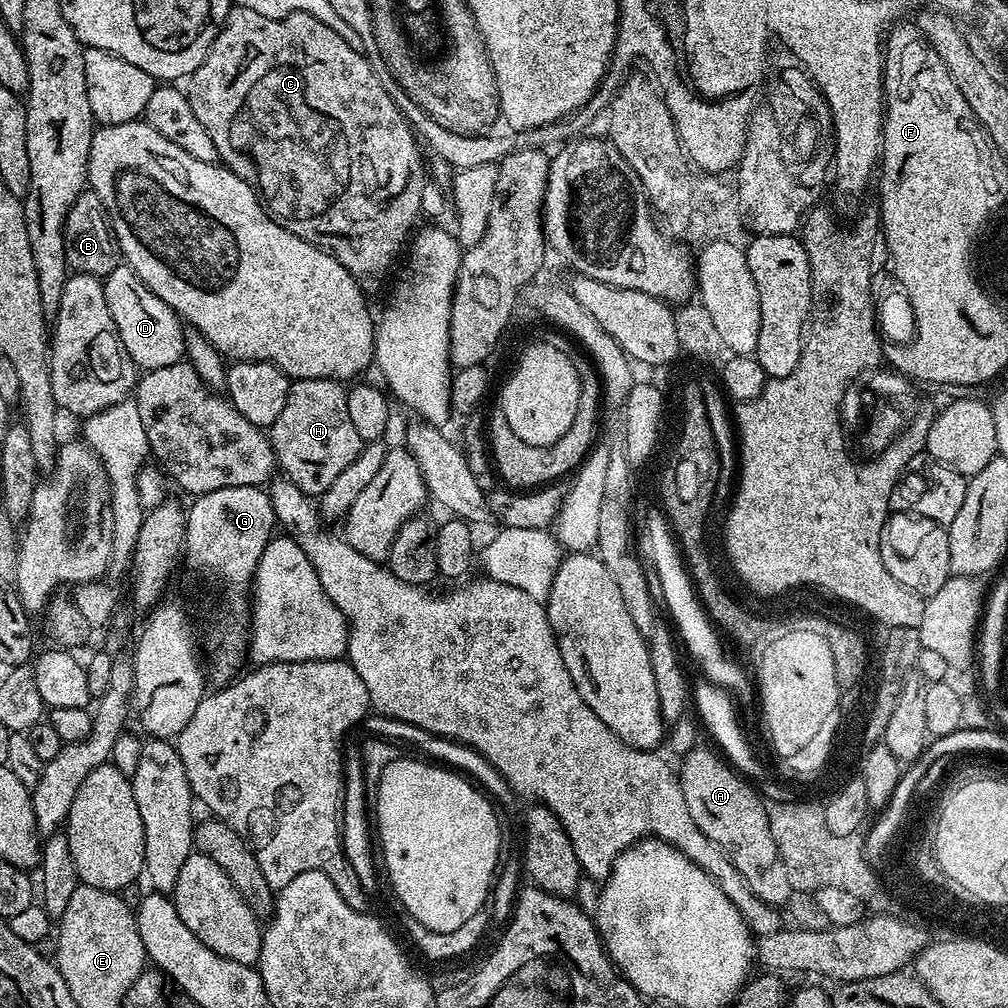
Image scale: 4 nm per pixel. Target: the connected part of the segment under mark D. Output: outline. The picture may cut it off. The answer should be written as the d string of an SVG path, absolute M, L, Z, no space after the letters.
M130 267L115 268L110 275L103 277L103 281L110 318L114 318L122 346L126 346L126 354L130 354L137 369L153 372L162 366L181 363L185 359L186 328L175 310L155 296Z

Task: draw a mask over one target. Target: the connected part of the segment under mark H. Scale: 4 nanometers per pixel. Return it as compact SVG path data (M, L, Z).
M292 380L286 406L282 406L282 414L272 423L270 439L277 465L290 483L307 496L319 497L358 458L362 441L346 410L347 397L348 388L338 380Z

